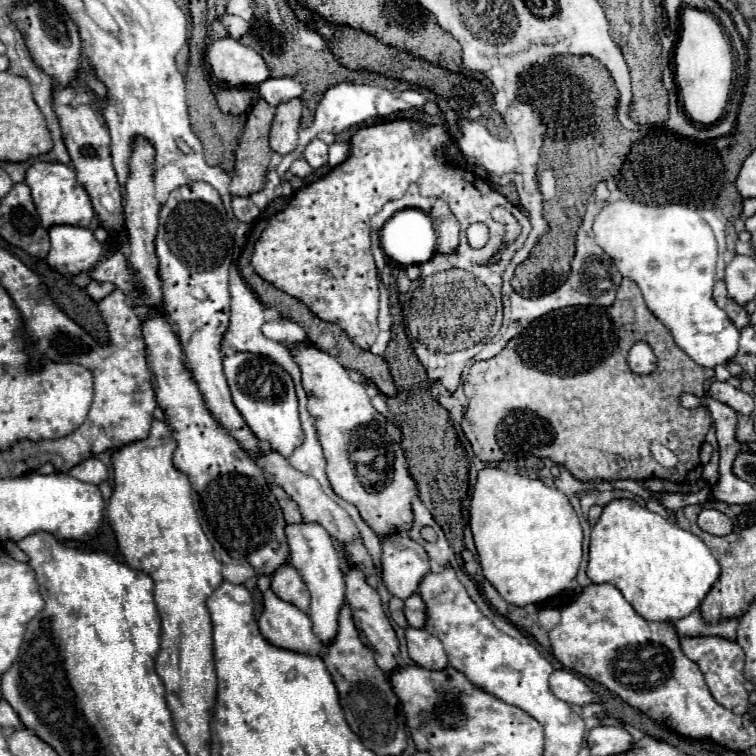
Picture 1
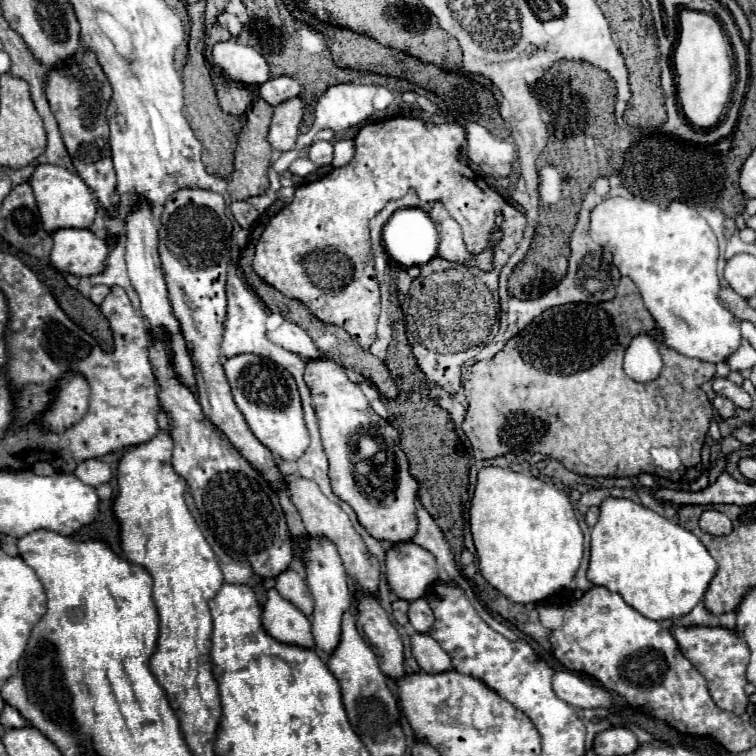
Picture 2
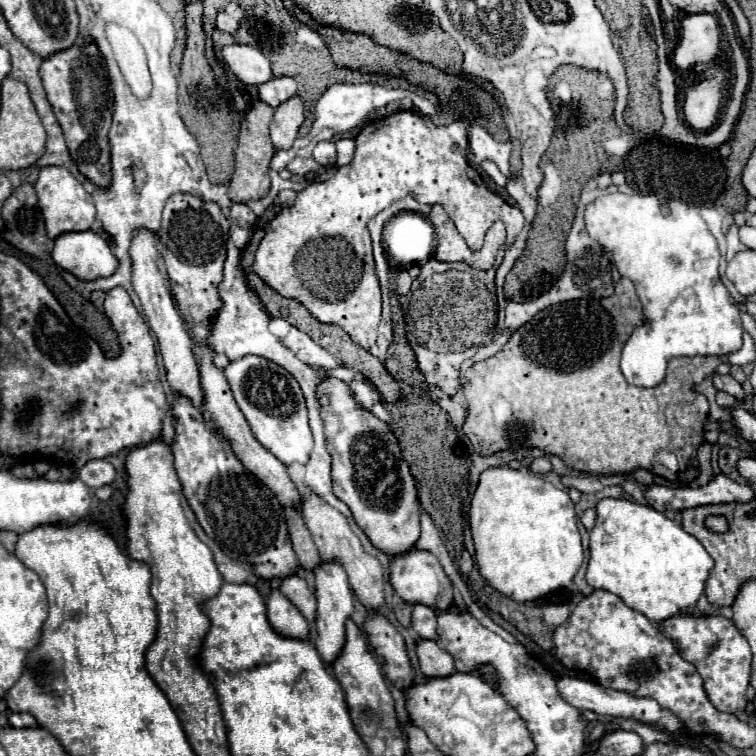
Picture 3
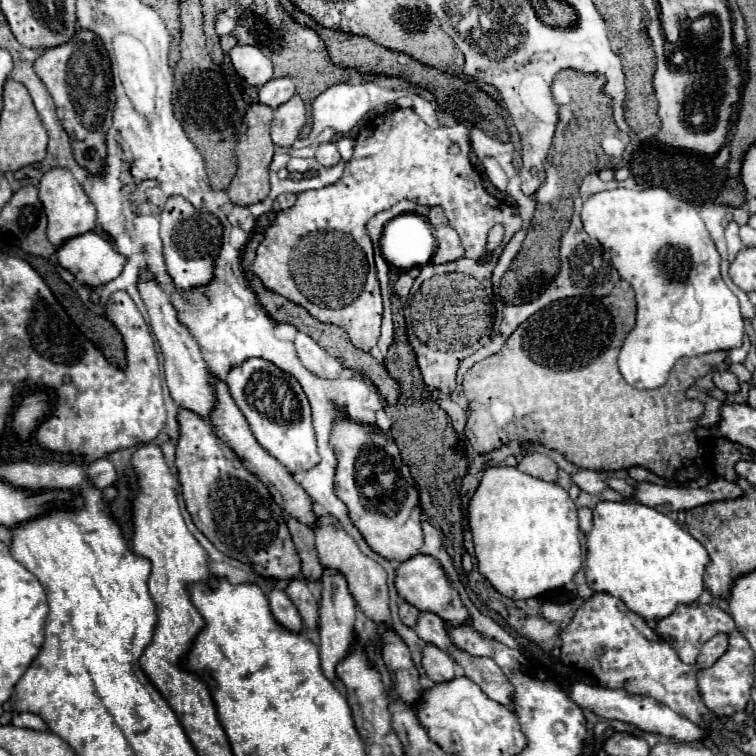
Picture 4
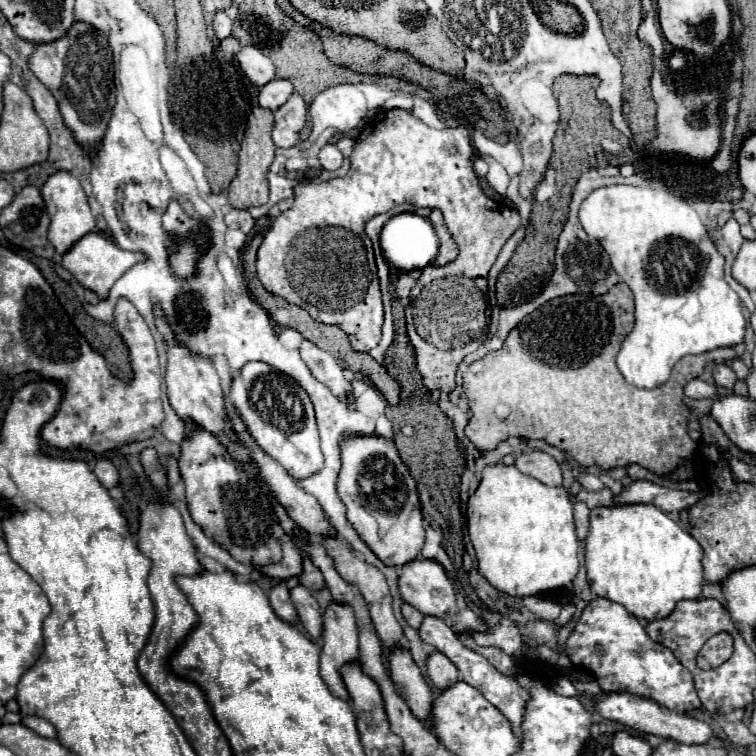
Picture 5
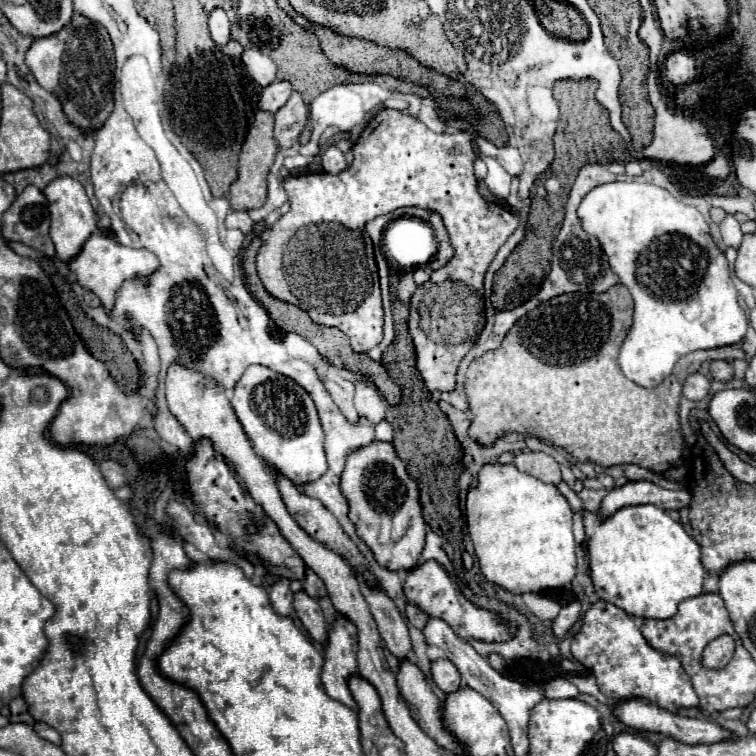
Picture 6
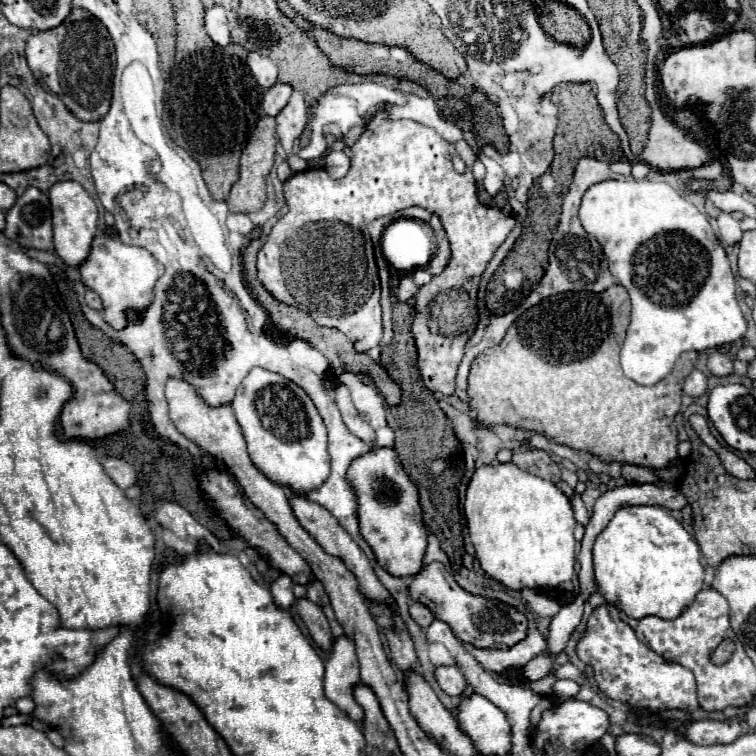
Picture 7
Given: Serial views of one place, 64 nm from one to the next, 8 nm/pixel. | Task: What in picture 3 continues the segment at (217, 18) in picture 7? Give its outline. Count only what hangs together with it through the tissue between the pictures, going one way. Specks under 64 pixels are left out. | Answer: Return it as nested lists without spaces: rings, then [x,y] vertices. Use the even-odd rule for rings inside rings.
[[[220,12],[220,14],[218,14],[218,20],[216,20],[216,28],[222,30],[222,32],[234,34],[234,32],[238,30],[238,22],[236,22],[232,16],[228,16],[226,12]]]

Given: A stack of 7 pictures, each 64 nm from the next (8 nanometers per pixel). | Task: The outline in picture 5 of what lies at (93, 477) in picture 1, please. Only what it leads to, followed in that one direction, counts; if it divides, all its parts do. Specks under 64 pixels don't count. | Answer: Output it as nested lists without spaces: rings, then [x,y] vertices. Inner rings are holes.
[[[98,460],[94,466],[94,474],[98,476],[98,480],[106,486],[106,488],[114,488],[120,480],[118,470],[114,468],[114,464],[110,460]]]

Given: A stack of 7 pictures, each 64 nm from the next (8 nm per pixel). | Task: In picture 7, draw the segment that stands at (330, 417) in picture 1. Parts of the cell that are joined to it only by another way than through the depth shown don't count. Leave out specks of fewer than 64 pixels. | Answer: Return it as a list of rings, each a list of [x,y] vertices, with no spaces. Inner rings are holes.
[[[374,448],[364,456],[358,456],[350,470],[348,470],[348,480],[352,484],[352,488],[358,492],[358,520],[360,520],[360,534],[364,536],[364,540],[370,544],[370,548],[376,554],[378,562],[384,562],[386,572],[390,572],[396,578],[404,578],[404,576],[416,576],[416,572],[420,572],[420,568],[424,566],[424,552],[426,552],[426,528],[422,524],[422,508],[418,502],[418,490],[416,486],[410,482],[406,470],[402,468],[396,452],[392,448]]]

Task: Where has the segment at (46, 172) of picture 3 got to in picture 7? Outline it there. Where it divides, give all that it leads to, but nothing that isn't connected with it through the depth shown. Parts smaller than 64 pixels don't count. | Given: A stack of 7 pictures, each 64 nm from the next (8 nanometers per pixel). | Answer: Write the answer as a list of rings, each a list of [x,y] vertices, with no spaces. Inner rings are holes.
[[[56,182],[50,192],[50,206],[52,206],[52,224],[54,224],[54,248],[56,254],[68,264],[78,268],[88,260],[92,240],[100,234],[98,222],[100,222],[100,212],[96,200],[90,198],[90,194],[82,188],[78,182]]]

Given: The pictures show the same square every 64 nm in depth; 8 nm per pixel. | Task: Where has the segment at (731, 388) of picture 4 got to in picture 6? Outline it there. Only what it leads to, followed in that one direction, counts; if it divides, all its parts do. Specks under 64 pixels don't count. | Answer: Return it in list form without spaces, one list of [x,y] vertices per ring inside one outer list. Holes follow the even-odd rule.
[[[712,360],[710,362],[710,374],[720,380],[720,382],[726,382],[734,376],[734,368],[730,364],[730,360]]]

